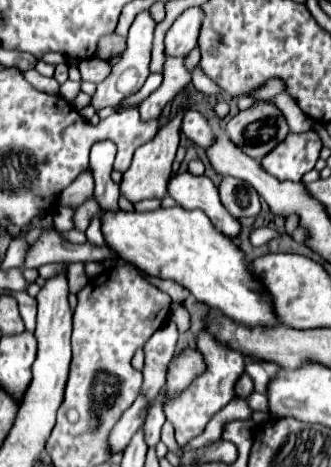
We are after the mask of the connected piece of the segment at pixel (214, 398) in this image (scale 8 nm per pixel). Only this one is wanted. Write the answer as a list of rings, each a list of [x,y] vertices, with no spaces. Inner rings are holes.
[[[207,329],[199,331],[199,335],[195,337],[195,347],[201,349],[201,353],[205,353],[205,363],[209,365],[209,369],[205,369],[205,373],[201,373],[201,377],[197,377],[197,381],[193,381],[193,385],[189,385],[185,395],[181,393],[177,397],[171,397],[165,403],[165,419],[173,423],[175,439],[179,445],[185,445],[193,437],[201,435],[205,425],[209,423],[209,419],[235,397],[233,385],[245,369],[245,361],[241,357],[241,353],[233,353],[231,349],[225,349],[225,345],[221,345],[217,341],[217,337],[213,337],[213,333],[209,333]]]

